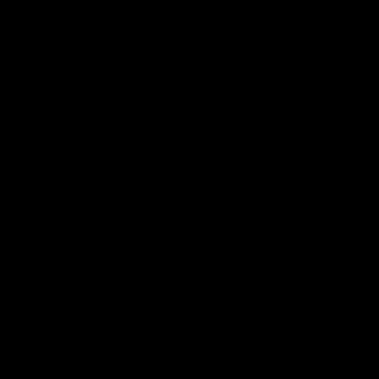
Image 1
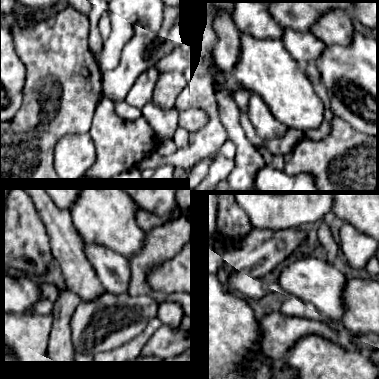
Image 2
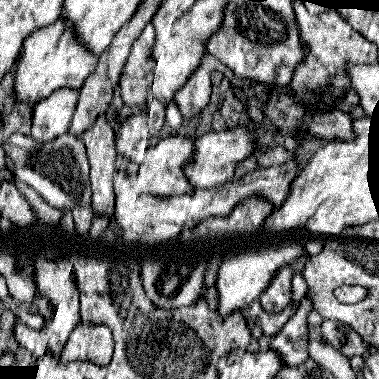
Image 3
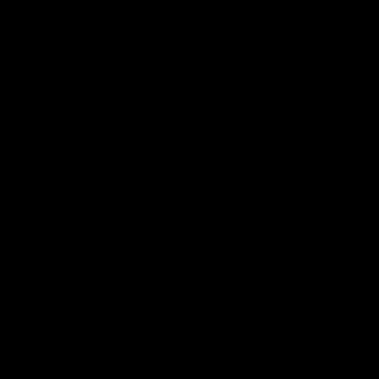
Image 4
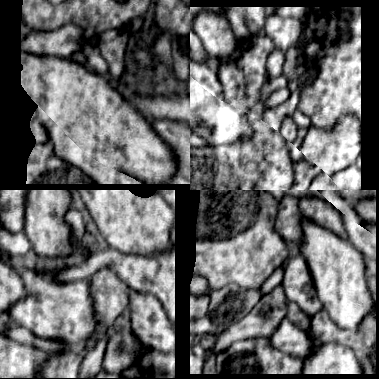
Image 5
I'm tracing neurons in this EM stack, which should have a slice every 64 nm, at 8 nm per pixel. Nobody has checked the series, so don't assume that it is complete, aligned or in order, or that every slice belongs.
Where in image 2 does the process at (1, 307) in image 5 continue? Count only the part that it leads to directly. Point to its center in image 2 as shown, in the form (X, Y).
(312, 280)

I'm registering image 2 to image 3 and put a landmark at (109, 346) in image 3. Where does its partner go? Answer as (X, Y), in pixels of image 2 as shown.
(61, 160)

